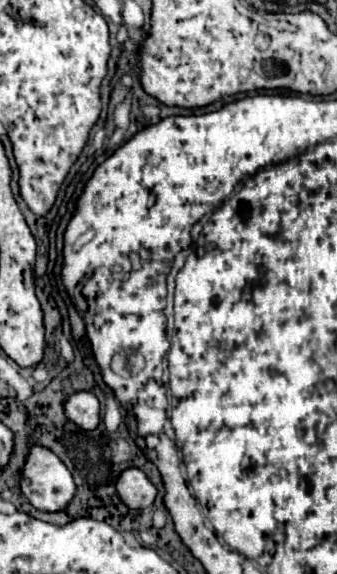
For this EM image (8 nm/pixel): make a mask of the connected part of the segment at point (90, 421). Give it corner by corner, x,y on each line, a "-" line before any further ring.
75,392
65,400
65,416
83,430
97,428
99,408
99,400
91,392

